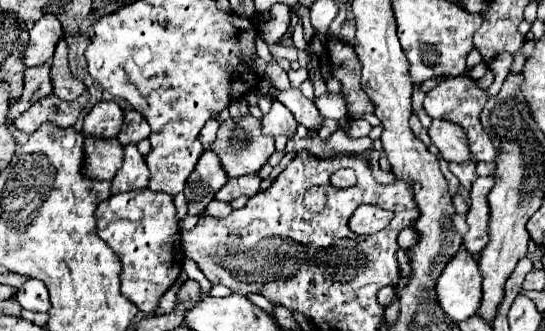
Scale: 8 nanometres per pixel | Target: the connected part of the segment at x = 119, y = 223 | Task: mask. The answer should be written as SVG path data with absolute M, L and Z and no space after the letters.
M150 188L110 196L108 200L100 202L96 210L98 236L112 246L114 254L122 262L122 294L146 314L154 312L160 296L176 282L176 266L178 274L182 270L180 228L174 216L176 208L172 204L172 196L152 192Z

